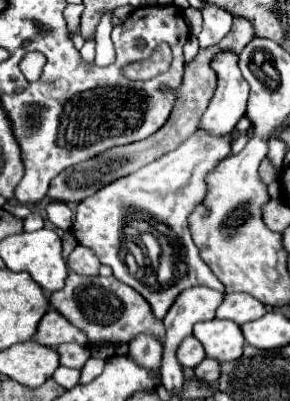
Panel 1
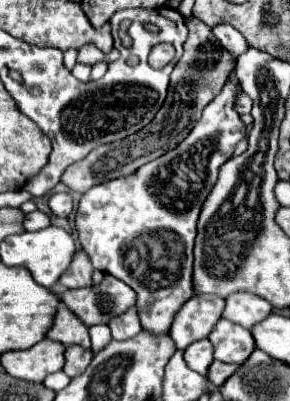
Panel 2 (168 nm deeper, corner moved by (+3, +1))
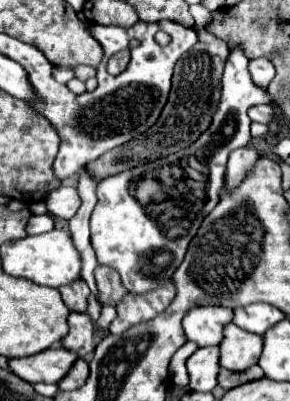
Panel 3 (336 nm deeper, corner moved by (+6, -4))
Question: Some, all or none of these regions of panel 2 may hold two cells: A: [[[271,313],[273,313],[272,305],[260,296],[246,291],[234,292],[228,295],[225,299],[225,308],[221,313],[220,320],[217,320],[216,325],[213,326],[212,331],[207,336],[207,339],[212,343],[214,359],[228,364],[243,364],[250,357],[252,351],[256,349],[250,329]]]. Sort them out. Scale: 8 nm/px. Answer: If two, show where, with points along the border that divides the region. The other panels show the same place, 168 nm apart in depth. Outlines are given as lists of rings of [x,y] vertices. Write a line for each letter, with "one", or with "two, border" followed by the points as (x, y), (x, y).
A: two, border (221, 317), (235, 323), (249, 329)

